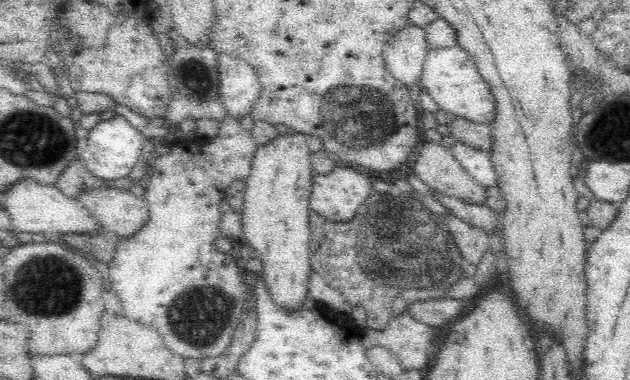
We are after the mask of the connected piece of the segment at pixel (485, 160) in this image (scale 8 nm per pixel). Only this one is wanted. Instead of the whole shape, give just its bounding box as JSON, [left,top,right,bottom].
[451,143,496,187]

